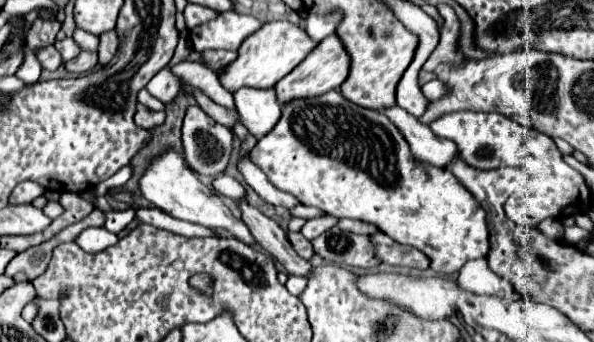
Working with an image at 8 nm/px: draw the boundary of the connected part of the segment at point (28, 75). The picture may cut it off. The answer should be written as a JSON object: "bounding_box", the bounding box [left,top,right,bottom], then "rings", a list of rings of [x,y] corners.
{"bounding_box":[16,46,42,85],"rings":[[[24,46],[25,58],[23,64],[16,72],[16,76],[23,80],[27,85],[36,83],[41,75],[42,67],[38,59],[33,52]]]}

